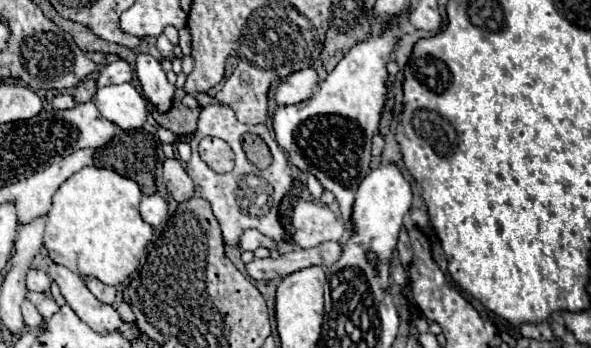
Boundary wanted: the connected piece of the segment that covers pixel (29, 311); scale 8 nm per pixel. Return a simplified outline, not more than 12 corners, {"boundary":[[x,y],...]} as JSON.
{"boundary":[[28,299],[22,303],[26,327],[36,329],[42,317]]}

